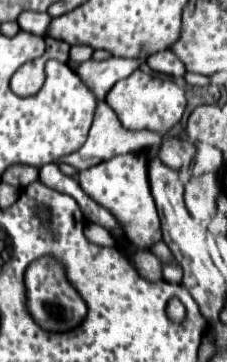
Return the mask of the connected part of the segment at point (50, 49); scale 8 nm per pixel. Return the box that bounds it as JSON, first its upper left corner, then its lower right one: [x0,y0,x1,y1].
[45,36,69,62]

